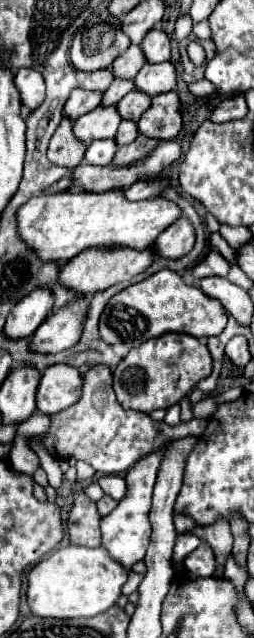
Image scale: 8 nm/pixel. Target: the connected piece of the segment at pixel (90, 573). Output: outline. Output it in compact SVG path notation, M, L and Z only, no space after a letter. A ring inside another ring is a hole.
M68 545L42 559L28 573L28 605L38 617L94 617L118 601L126 579L128 571L124 565L118 565L102 547L86 549Z

